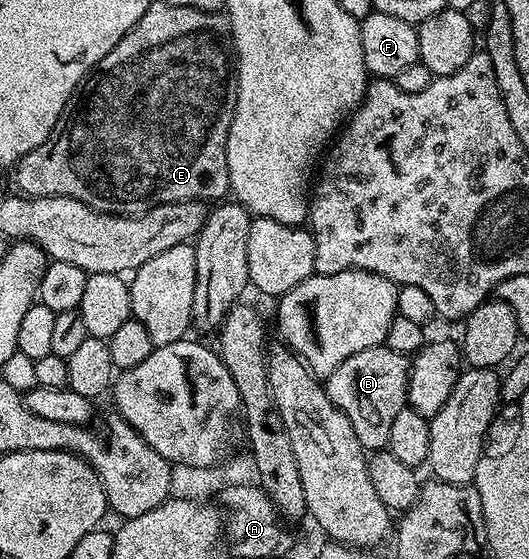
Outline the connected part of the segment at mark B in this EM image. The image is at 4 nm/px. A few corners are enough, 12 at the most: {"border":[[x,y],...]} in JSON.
{"border":[[376,345],[339,363],[325,394],[366,451],[407,405],[406,354]]}

